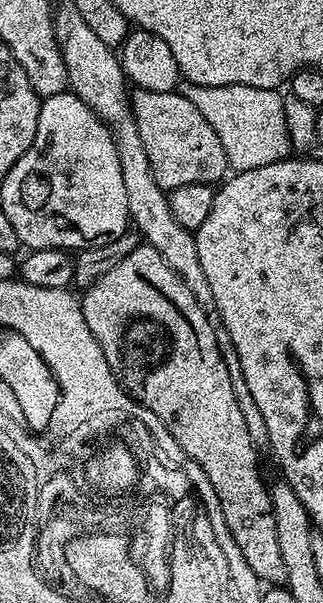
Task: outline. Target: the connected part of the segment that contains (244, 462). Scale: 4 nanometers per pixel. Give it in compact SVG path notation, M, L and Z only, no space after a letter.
M141 243L86 289L82 307L86 326L102 346L121 389L158 414L162 426L174 434L180 452L201 468L214 486L218 515L230 530L231 543L242 550L246 566L261 582L279 585L286 566L282 566L270 488L260 473L262 460L250 442L238 398L234 398L226 362L218 350L216 328L198 306L198 298L190 294L190 286L166 266L158 250Z

